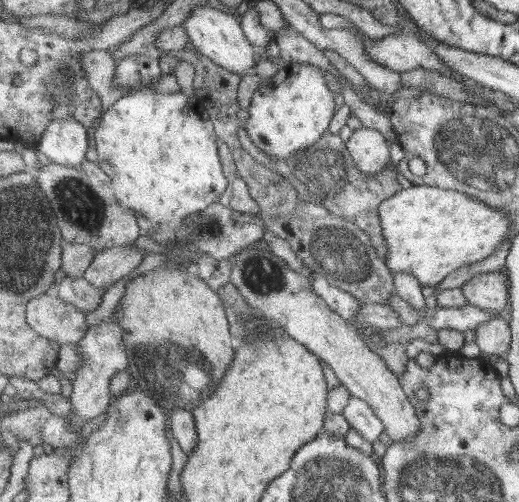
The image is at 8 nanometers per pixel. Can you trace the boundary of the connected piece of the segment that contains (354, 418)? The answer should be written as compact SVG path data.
M352 396L349 404L343 410L343 414L347 417L347 421L351 423L351 427L357 429L363 437L371 442L377 441L381 437L381 433L385 432L383 420L363 399Z

